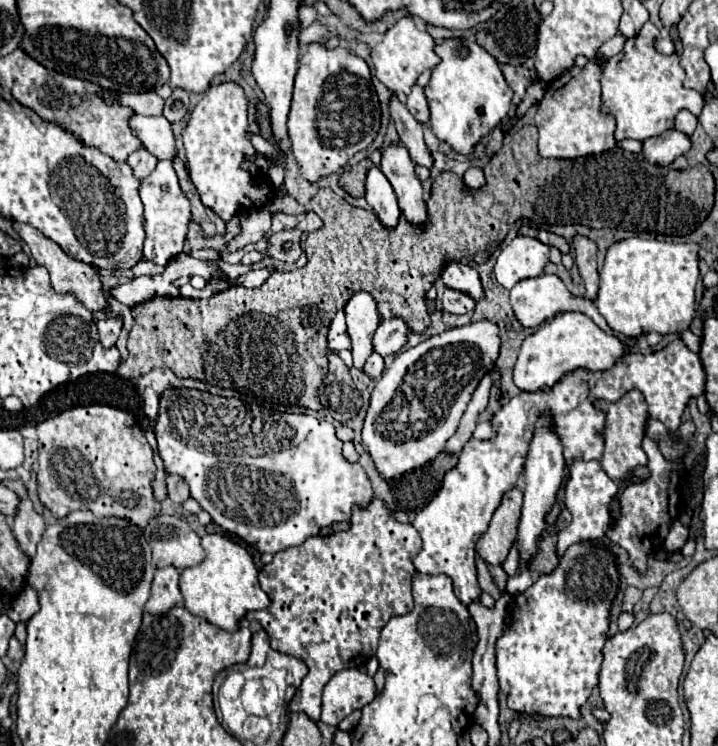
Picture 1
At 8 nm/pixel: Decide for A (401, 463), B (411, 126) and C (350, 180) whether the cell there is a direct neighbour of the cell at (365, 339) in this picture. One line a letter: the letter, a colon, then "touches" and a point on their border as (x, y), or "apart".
A: apart
B: apart
C: apart

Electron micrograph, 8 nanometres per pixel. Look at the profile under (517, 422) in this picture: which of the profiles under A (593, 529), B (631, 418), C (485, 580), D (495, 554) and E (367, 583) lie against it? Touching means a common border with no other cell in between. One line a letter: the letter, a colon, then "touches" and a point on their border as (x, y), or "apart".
A: touches (584, 460)
B: touches (613, 402)
C: touches (476, 574)
D: touches (491, 517)
E: touches (421, 544)

